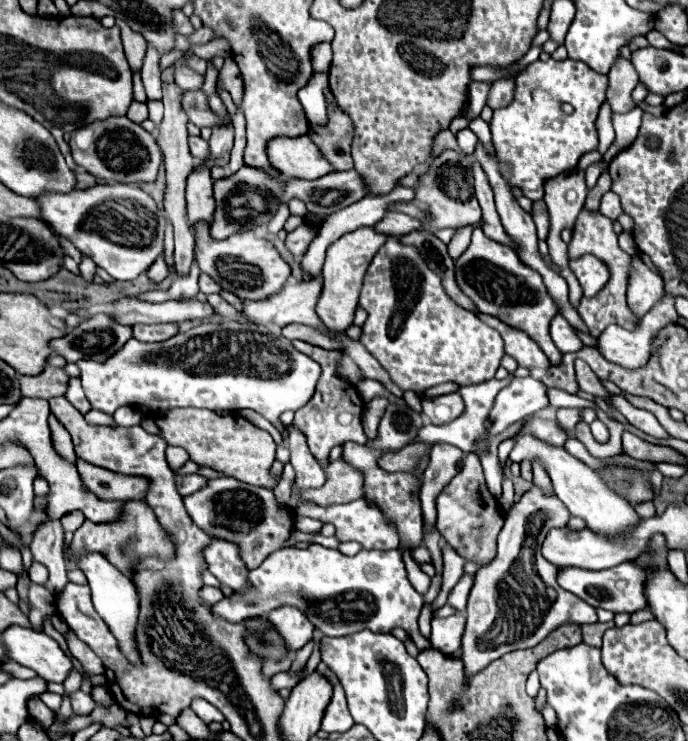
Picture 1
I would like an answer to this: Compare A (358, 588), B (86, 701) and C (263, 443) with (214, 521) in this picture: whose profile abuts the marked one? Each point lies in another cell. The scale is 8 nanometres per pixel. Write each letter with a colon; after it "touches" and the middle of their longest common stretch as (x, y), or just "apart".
A: touches (267, 557)
B: apart
C: touches (247, 483)

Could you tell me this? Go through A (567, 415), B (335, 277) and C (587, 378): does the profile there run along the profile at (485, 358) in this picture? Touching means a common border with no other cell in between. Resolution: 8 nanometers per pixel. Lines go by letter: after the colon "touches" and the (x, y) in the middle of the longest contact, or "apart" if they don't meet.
A: apart
B: touches (367, 268)
C: apart

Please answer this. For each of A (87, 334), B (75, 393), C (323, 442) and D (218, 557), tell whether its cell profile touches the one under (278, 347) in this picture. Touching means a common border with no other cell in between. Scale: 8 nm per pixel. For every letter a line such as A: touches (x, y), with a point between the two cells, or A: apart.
A: touches (108, 357)
B: touches (84, 393)
C: touches (319, 374)
D: apart

